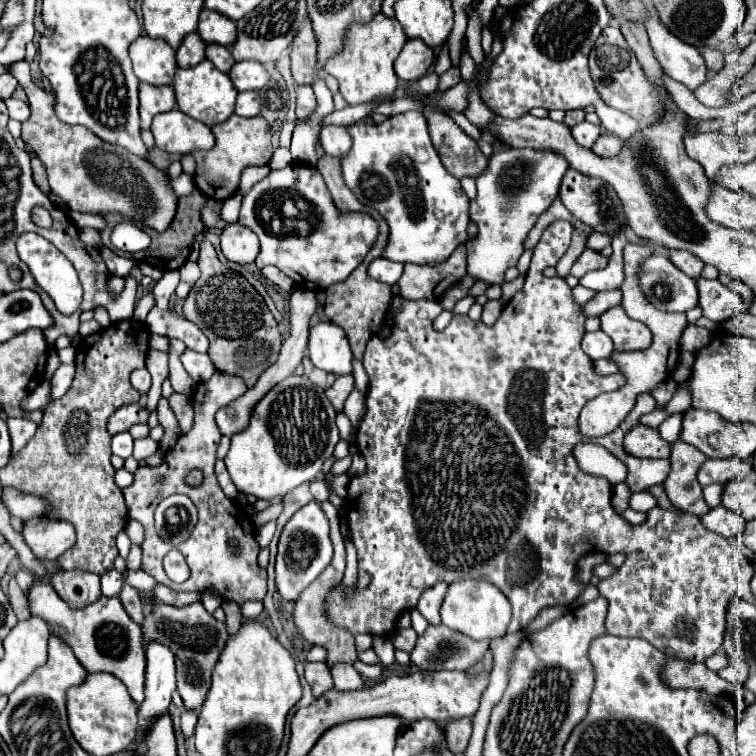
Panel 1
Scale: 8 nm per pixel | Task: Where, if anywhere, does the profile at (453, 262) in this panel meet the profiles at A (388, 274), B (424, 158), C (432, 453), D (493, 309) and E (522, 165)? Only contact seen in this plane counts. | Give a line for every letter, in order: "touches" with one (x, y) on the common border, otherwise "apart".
A: touches (401, 273)
B: touches (434, 264)
C: touches (417, 299)
D: apart
E: touches (466, 258)

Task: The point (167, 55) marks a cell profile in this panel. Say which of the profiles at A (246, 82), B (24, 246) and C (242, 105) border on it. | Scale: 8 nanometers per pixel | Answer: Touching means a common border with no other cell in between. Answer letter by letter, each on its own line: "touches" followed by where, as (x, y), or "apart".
A: apart
B: apart
C: apart

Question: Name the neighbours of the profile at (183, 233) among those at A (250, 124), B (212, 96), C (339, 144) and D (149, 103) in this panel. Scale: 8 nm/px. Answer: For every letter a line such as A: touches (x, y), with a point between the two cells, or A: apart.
A: touches (201, 192)
B: apart
C: apart
D: apart

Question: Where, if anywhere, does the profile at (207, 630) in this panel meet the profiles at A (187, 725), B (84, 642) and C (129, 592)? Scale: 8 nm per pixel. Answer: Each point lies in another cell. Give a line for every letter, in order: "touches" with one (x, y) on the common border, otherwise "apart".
A: touches (191, 709)
B: touches (141, 635)
C: touches (144, 615)

